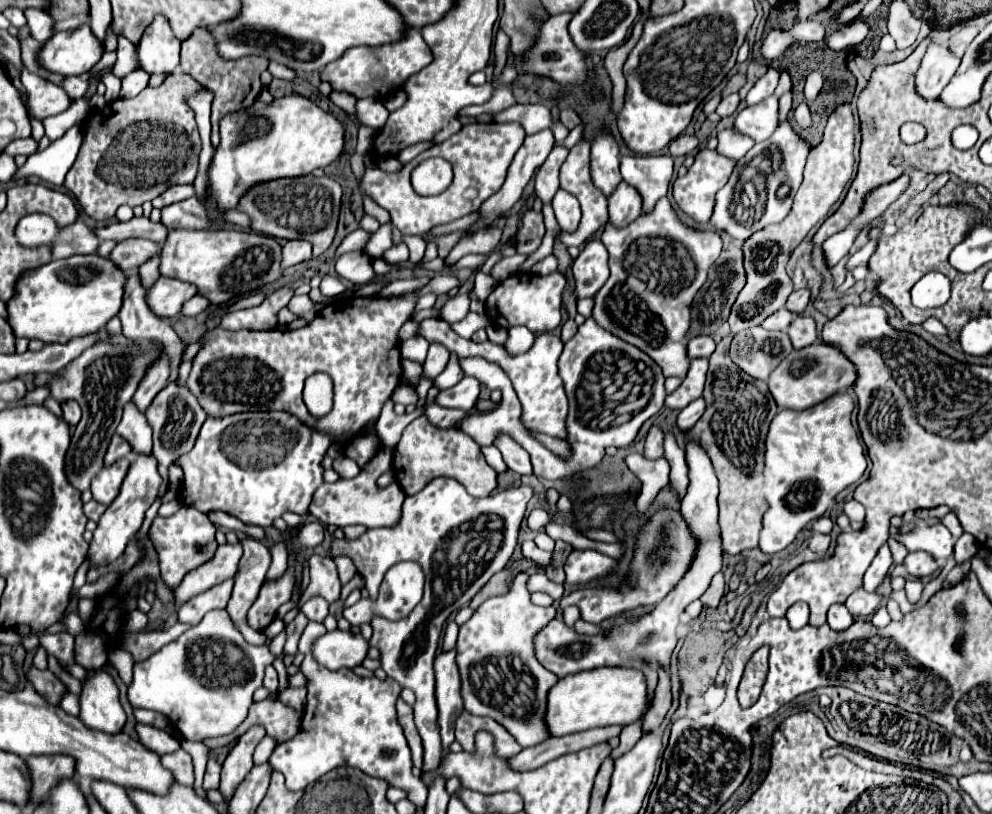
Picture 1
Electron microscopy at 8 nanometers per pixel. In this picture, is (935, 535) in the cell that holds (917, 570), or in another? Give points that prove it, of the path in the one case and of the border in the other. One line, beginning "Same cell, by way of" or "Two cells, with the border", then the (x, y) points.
Two cells, with the border (909, 552), (924, 551), (930, 553), (936, 560), (940, 562)

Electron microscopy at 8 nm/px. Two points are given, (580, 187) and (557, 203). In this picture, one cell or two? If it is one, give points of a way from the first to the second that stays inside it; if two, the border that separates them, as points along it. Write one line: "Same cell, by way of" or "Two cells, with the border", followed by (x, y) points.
Two cells, with the border (560, 188), (565, 189), (568, 193), (573, 193), (577, 197), (582, 211), (581, 220), (575, 232), (562, 231)

